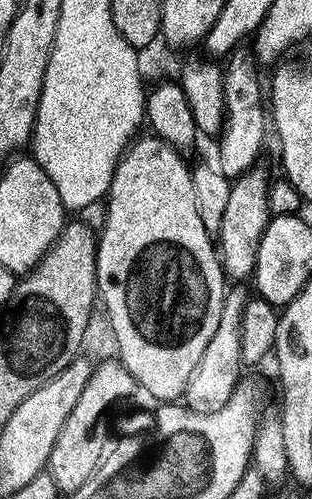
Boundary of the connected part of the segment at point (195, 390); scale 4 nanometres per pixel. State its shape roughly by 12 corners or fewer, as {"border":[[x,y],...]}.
{"border":[[231,287],[184,393],[187,408],[215,412],[244,368],[242,311]]}

